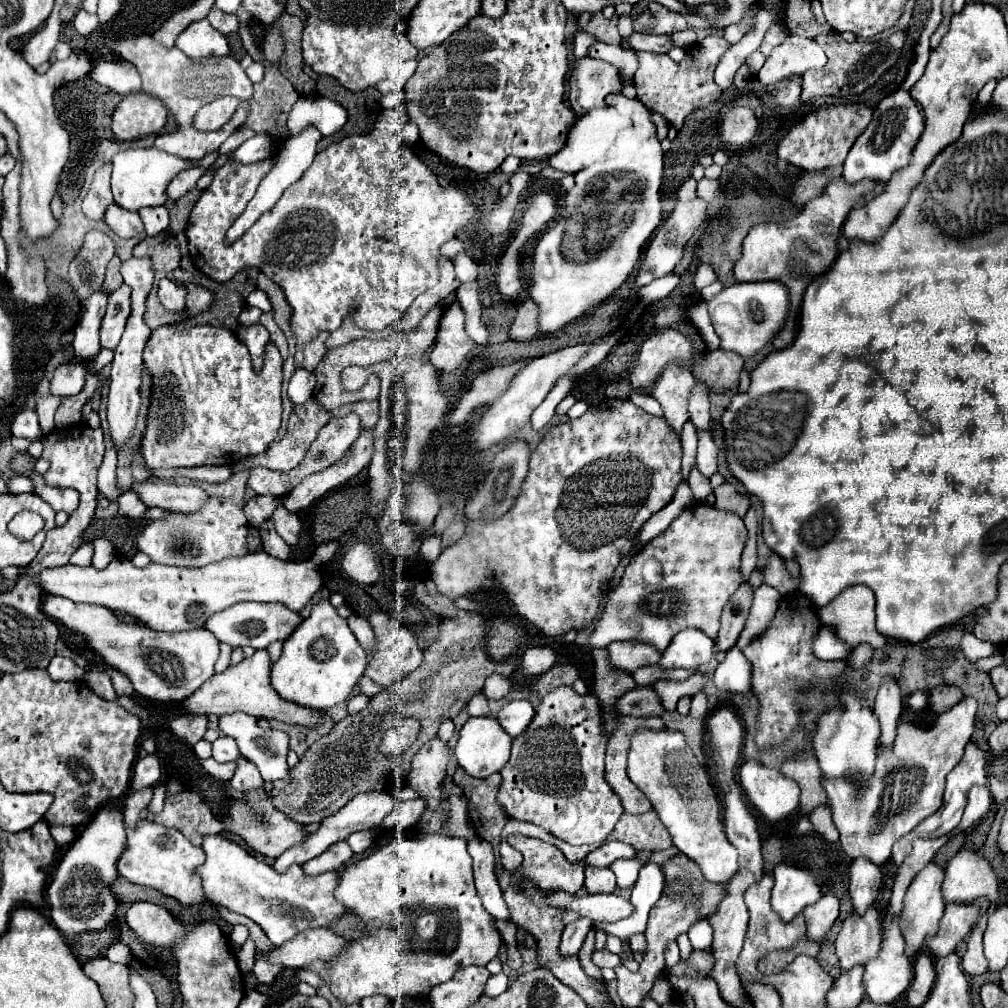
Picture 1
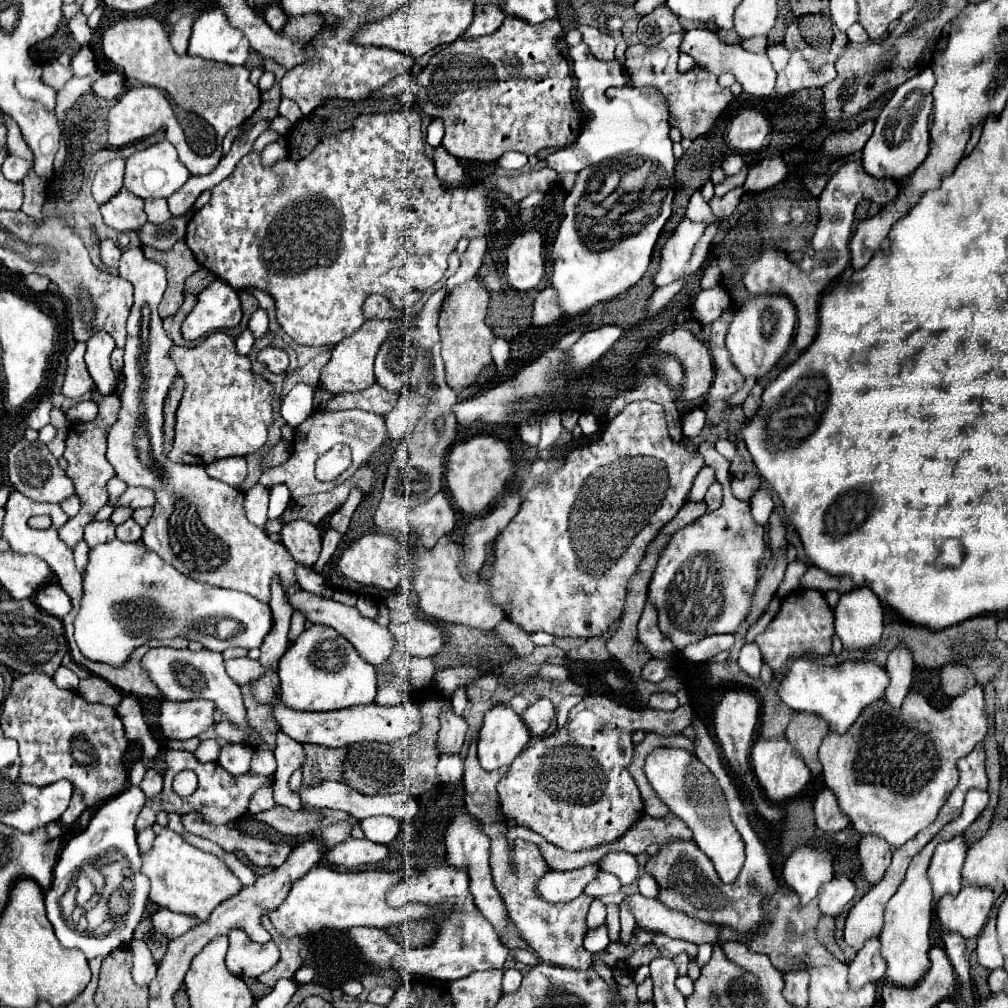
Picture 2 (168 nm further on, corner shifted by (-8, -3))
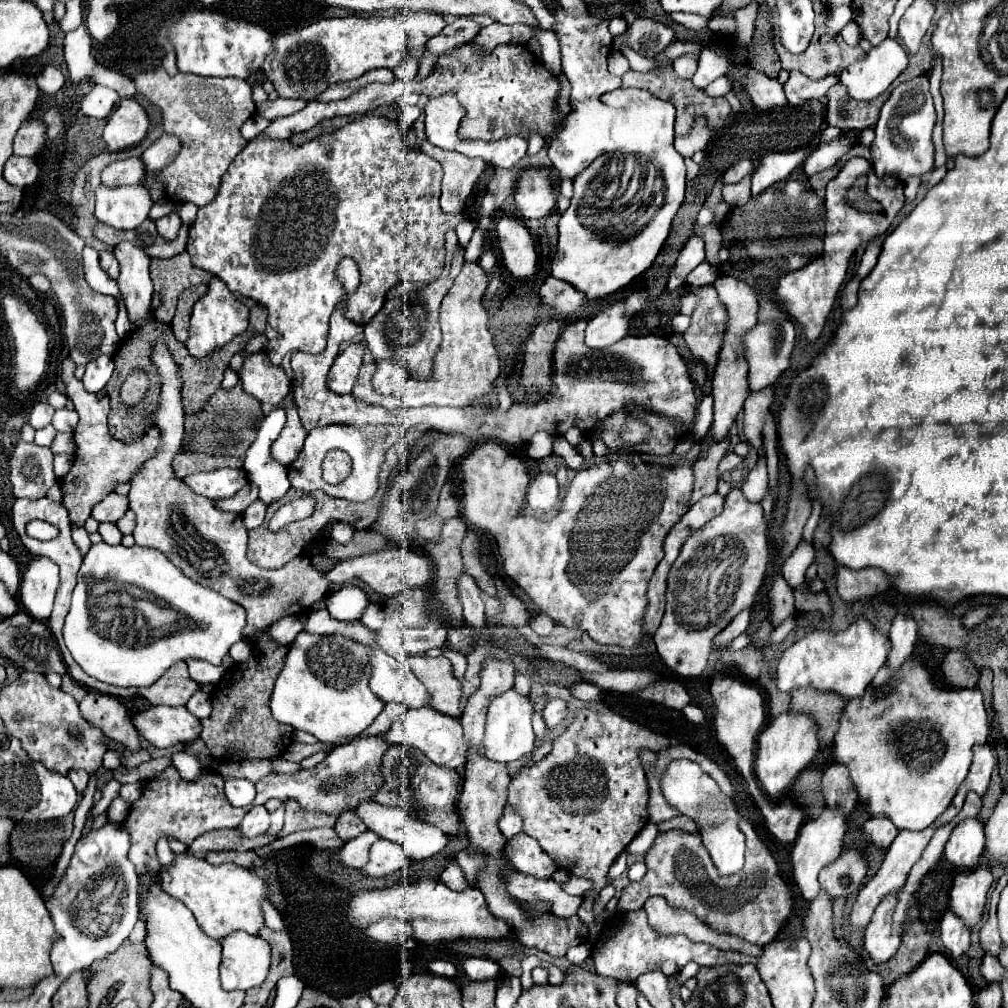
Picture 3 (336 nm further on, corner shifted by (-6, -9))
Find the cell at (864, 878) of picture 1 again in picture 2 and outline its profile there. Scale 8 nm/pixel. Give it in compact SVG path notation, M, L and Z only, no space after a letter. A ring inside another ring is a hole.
M863 835L859 843L859 857L861 857L861 867L865 879L875 885L877 881L883 879L883 873L887 871L891 863L891 847L879 839L879 835Z

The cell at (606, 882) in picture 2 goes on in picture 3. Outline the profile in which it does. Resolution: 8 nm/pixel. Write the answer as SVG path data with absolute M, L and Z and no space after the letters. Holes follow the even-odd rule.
M571 875L567 883L563 883L563 889L569 893L569 895L577 895L577 897L585 897L587 891L593 889L593 883L585 877L575 877Z

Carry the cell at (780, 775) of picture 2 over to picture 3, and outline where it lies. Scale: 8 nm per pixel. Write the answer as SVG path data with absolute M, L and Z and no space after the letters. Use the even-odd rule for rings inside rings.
M789 711L773 719L767 729L757 739L757 757L755 757L755 775L761 787L769 797L779 799L789 789L789 785L809 767L815 753L819 749L817 743L817 725L809 715L791 715Z

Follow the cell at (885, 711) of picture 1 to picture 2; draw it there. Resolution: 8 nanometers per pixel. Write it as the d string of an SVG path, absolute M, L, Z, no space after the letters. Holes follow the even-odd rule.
M897 645L887 657L887 671L889 671L889 687L887 687L887 703L893 709L899 709L905 695L909 693L913 681L913 655L907 645Z

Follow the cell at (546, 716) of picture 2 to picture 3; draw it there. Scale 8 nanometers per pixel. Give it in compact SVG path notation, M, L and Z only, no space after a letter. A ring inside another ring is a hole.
M551 699L543 709L543 721L549 729L557 727L565 719L565 715L567 715L567 705L561 699Z

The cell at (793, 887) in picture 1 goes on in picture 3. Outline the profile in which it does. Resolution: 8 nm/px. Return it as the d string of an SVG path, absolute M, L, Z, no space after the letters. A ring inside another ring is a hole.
M823 809L823 813L819 815L819 819L809 821L801 827L799 837L795 841L795 847L791 851L791 865L793 865L793 879L801 891L801 895L811 901L817 897L819 893L819 881L817 875L823 867L827 867L829 863L833 863L839 855L841 855L841 847L843 847L843 837L845 837L847 825L845 825L845 817L843 813L833 813L831 809Z

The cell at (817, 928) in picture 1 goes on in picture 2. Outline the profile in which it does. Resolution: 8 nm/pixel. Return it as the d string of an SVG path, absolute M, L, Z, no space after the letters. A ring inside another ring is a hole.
M847 875L833 877L829 883L825 883L819 889L819 909L825 915L837 917L845 911L845 905L853 899L857 887Z

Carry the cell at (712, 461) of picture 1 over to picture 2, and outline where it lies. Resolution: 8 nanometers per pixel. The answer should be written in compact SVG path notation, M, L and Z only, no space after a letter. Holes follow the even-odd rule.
M719 439L717 443L715 443L715 449L725 457L725 459L733 459L735 455L737 455L737 449L735 449L735 445L731 443L731 441L727 441L727 439Z

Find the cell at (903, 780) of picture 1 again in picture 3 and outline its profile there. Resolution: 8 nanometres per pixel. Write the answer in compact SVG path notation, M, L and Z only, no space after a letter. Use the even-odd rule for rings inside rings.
M913 657L909 661L905 661L905 667L901 667L901 677L893 677L893 673L889 673L887 665L881 669L881 673L877 673L877 677L871 681L869 689L865 691L865 697L861 701L849 701L849 705L845 707L841 721L839 721L839 729L835 733L833 739L833 761L839 765L845 765L849 769L851 781L855 785L855 791L859 795L859 803L861 807L869 813L869 817L887 817L889 821L893 821L893 825L899 831L923 831L927 829L953 801L959 785L963 783L963 779L967 777L969 765L971 765L971 757L973 757L973 745L975 743L985 743L989 735L989 723L987 723L987 713L985 713L985 705L983 705L983 695L979 689L937 689L927 673L927 669L915 661Z

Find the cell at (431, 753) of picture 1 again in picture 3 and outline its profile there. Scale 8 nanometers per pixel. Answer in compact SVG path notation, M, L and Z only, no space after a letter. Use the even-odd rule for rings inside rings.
M411 657L409 669L413 669L415 677L425 685L429 701L427 707L449 715L453 719L461 719L459 711L459 697L461 697L461 683L453 677L451 663L441 657Z

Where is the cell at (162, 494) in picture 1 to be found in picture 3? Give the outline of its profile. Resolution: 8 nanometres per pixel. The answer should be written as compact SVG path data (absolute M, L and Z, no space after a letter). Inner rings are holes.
M111 493L97 507L93 507L91 517L95 517L99 523L103 523L103 521L119 521L127 511L129 511L127 497Z

